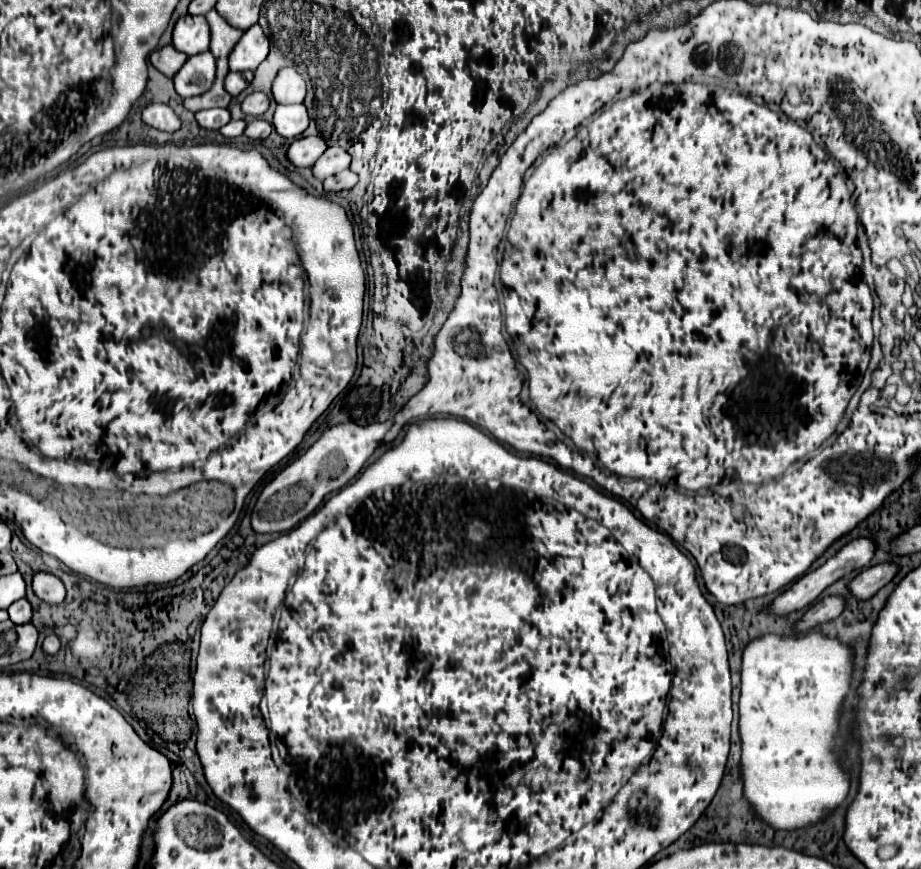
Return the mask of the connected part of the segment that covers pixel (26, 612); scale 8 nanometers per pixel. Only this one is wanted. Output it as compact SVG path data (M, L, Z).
M22 598L22 600L16 600L16 602L8 608L8 614L10 614L10 620L12 620L14 624L26 624L26 622L30 622L30 618L32 618L32 606L30 606L30 602L28 602L26 598Z

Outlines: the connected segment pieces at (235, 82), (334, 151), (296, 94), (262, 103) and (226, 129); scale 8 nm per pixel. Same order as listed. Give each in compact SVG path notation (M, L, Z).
M230 72L230 74L226 76L224 88L226 88L228 94L238 96L250 82L252 82L252 72Z
M332 146L328 148L312 166L312 174L314 178L318 180L324 180L328 178L330 174L338 174L342 172L344 168L350 166L350 154L338 146Z
M282 68L272 82L272 98L278 104L298 104L306 96L306 84L298 70Z
M252 92L242 102L242 112L248 116L262 116L268 110L268 96L262 92Z
M236 120L236 122L228 122L226 126L222 126L220 134L224 138L238 138L238 136L242 136L244 128L246 128L246 122L244 120Z

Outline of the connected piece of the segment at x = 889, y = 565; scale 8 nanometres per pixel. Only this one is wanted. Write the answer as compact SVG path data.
M884 562L884 564L870 566L870 568L862 570L862 572L850 582L850 592L852 592L856 598L870 598L870 596L876 594L882 586L886 586L896 574L898 574L898 564L894 564L894 562Z

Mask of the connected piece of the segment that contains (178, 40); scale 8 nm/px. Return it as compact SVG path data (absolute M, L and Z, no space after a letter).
M192 14L178 18L172 30L172 44L176 50L184 52L186 56L206 52L210 46L210 28L206 18Z

